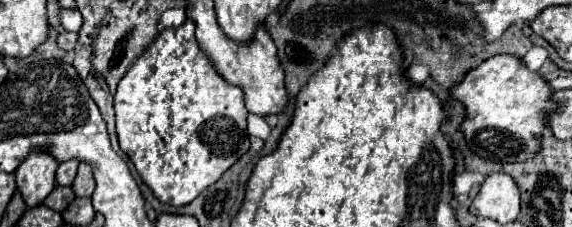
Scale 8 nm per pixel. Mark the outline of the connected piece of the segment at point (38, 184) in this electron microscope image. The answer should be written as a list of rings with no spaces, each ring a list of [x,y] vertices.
[[[46,151],[30,153],[30,157],[26,157],[22,165],[16,169],[18,191],[28,209],[38,207],[56,187],[54,181],[56,169],[58,169],[58,161]]]

